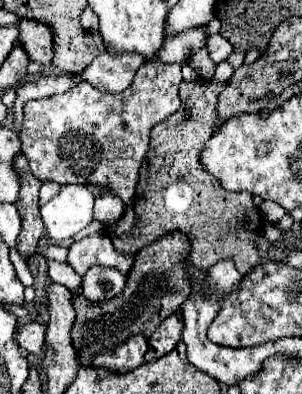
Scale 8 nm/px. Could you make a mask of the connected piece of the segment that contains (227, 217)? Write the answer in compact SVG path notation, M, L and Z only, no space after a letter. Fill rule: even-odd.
M217 80L181 82L181 108L151 128L151 144L141 164L135 196L137 222L129 234L113 238L117 250L135 254L141 250L141 246L155 242L163 234L181 230L189 236L189 262L195 268L211 268L219 260L233 258L237 270L241 274L247 274L257 266L257 260L265 260L271 244L267 244L263 238L261 214L255 210L249 192L225 192L219 180L209 176L209 172L205 172L199 162L205 140L209 140L209 136L213 136L219 126L215 112L217 98L223 88L225 84ZM187 110L189 118L185 118Z

